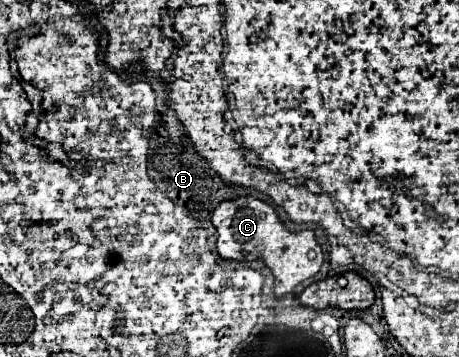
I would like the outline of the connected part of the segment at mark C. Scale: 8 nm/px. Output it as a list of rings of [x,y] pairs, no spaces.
[[[237,197],[233,201],[223,201],[213,213],[213,225],[219,233],[217,253],[225,261],[253,261],[261,259],[275,277],[275,297],[287,297],[305,279],[319,273],[323,263],[321,245],[317,243],[313,231],[291,233],[279,221],[275,209],[255,197]]]

